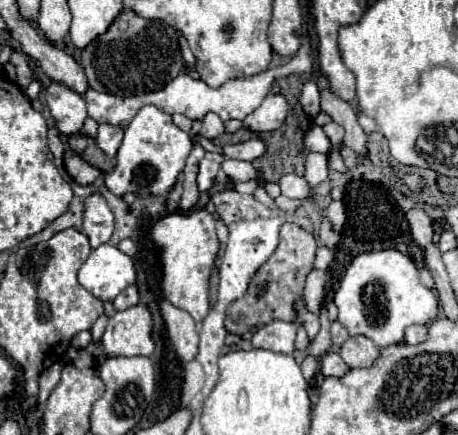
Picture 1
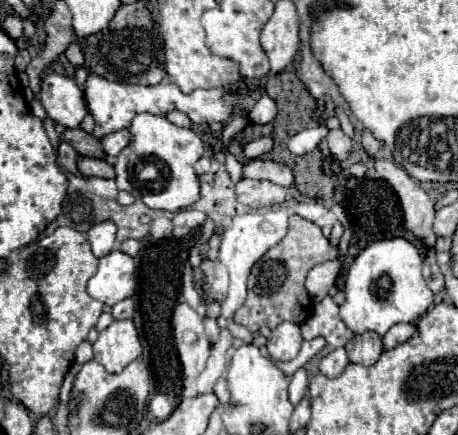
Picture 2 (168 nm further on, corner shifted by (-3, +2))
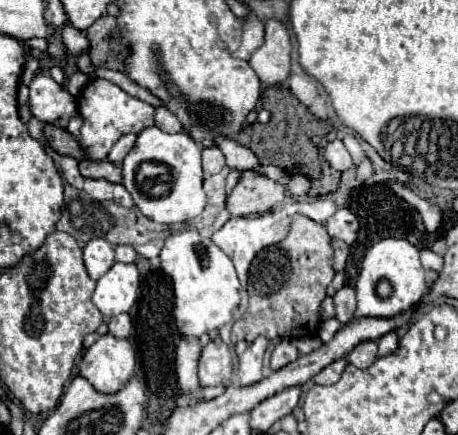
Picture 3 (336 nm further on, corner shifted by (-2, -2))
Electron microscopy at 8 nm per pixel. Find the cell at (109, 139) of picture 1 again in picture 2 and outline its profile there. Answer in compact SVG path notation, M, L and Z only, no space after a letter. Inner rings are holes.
M120 129L120 131L108 133L108 135L104 135L104 137L100 139L102 149L106 151L108 157L116 157L116 155L128 145L128 141L130 141L130 133L128 133L128 129Z

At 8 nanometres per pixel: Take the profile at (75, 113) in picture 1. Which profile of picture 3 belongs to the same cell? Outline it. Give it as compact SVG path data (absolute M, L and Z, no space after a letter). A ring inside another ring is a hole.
M37 75L29 85L29 111L43 123L77 115L75 97L59 87L49 75Z

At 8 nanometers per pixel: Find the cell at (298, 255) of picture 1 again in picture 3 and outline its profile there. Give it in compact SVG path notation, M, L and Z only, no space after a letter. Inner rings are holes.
M305 215L291 219L289 235L271 247L261 249L249 267L249 309L235 321L231 339L233 343L247 341L263 335L267 339L317 335L321 325L319 307L327 295L327 285L333 281L333 245L327 229Z

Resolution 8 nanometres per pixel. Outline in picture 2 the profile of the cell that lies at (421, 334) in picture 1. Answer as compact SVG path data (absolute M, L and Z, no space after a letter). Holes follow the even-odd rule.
M404 323L404 325L394 325L386 335L384 335L384 347L386 349L394 349L400 343L406 343L416 331L416 325L412 323Z

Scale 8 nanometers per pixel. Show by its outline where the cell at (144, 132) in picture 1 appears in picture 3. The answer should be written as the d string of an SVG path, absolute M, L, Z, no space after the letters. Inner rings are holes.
M157 127L143 129L137 143L123 161L123 185L139 211L157 223L181 223L205 209L201 149L185 133L163 133ZM155 157L159 157L155 161Z

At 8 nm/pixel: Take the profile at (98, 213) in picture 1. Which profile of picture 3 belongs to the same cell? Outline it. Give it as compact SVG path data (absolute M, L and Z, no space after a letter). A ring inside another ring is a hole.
M95 239L89 241L83 247L83 261L87 267L87 273L93 281L97 281L99 277L103 277L115 263L115 249L111 243L103 241L103 239Z

